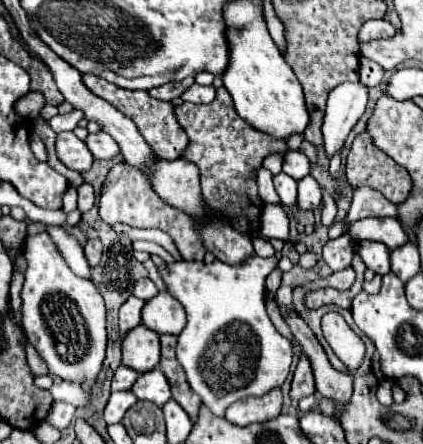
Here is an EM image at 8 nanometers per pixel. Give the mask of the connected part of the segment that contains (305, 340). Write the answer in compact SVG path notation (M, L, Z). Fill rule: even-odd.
M288 314L288 316L284 316L284 320L288 322L294 338L304 346L304 352L308 354L308 358L312 362L318 394L334 400L338 412L342 412L342 408L350 402L350 396L352 396L352 376L342 374L332 368L318 338L314 336L314 332L306 326L306 322L298 314Z

